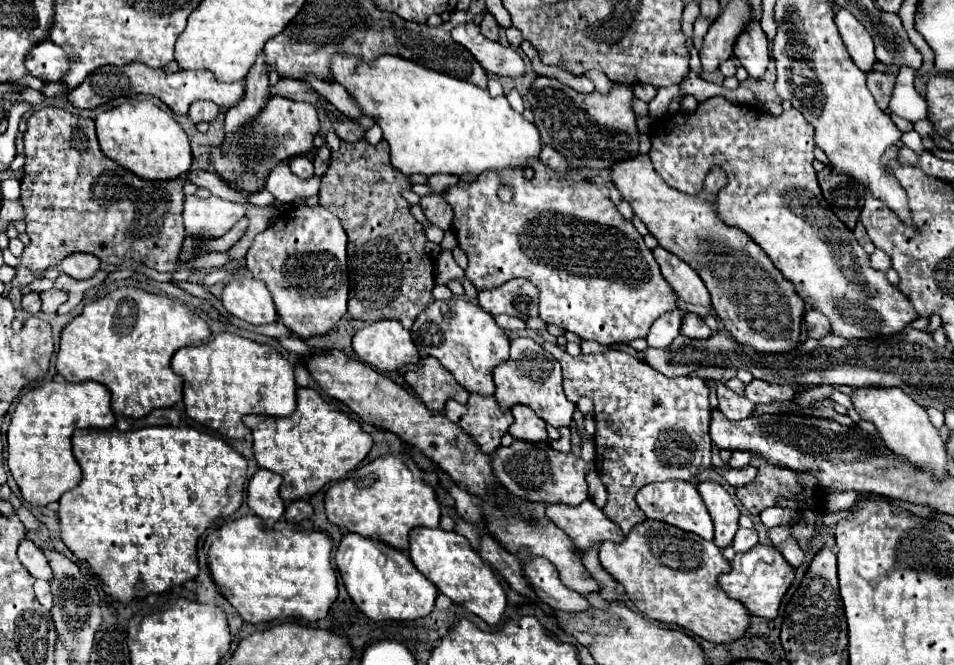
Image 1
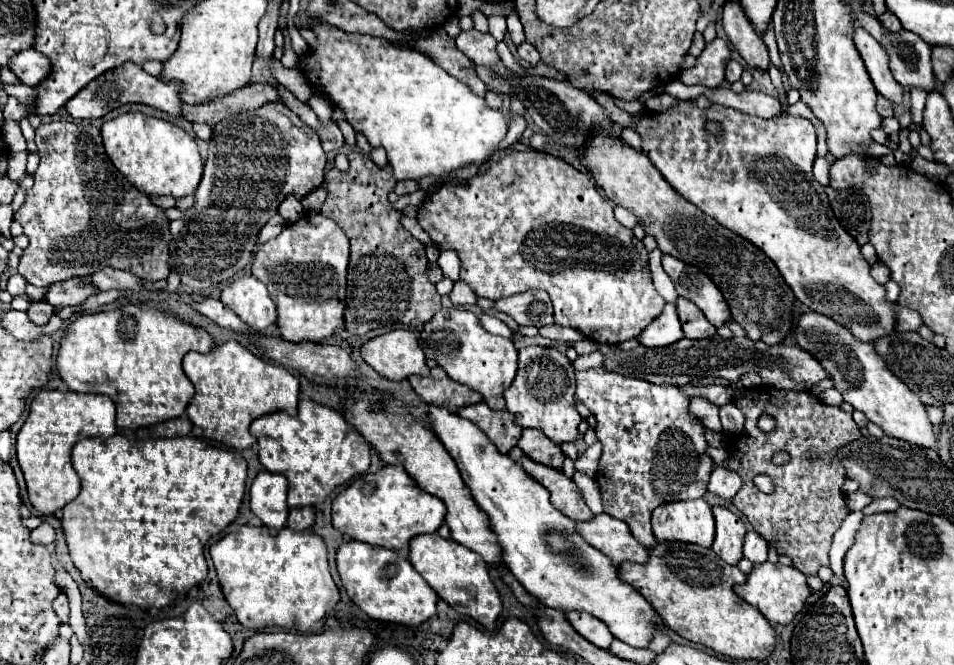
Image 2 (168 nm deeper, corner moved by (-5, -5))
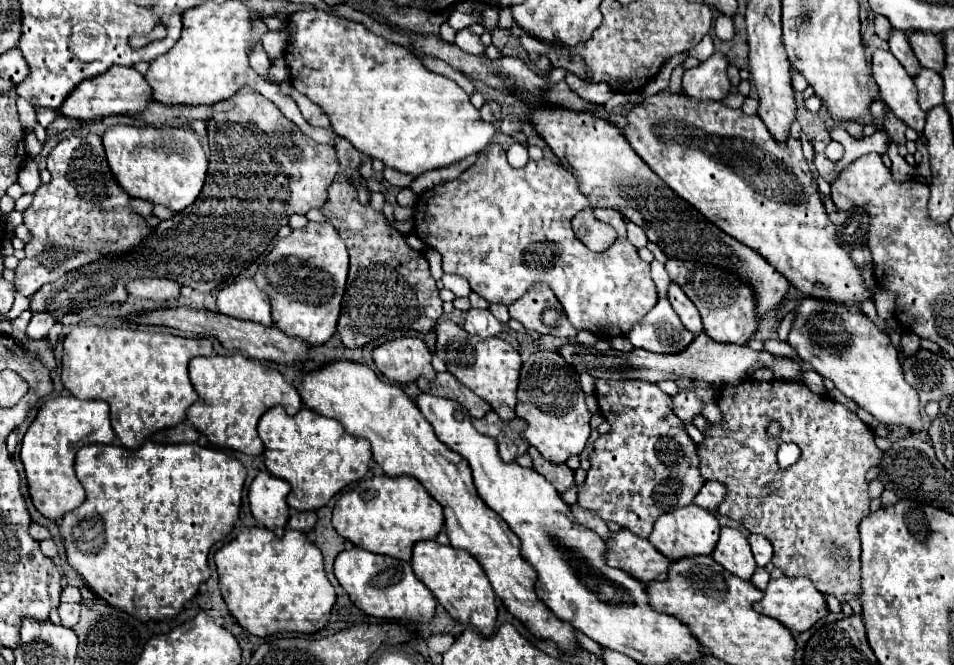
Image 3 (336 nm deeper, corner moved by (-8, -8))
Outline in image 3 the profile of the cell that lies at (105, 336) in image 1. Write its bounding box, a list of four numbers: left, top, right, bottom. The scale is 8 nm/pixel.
[62,325,210,449]

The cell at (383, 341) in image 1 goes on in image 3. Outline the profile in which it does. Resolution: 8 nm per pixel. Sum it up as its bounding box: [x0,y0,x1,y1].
[374,337,436,383]

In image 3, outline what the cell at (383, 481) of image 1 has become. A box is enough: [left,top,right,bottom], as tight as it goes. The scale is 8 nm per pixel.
[332,475,444,561]

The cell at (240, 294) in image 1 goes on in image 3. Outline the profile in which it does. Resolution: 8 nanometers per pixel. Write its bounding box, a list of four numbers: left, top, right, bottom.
[216,279,272,325]

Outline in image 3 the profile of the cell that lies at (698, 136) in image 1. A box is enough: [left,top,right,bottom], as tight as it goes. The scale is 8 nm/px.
[622,89,870,307]

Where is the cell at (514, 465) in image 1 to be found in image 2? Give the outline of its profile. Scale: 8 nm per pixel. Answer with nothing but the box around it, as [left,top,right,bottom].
[519,456,593,520]

